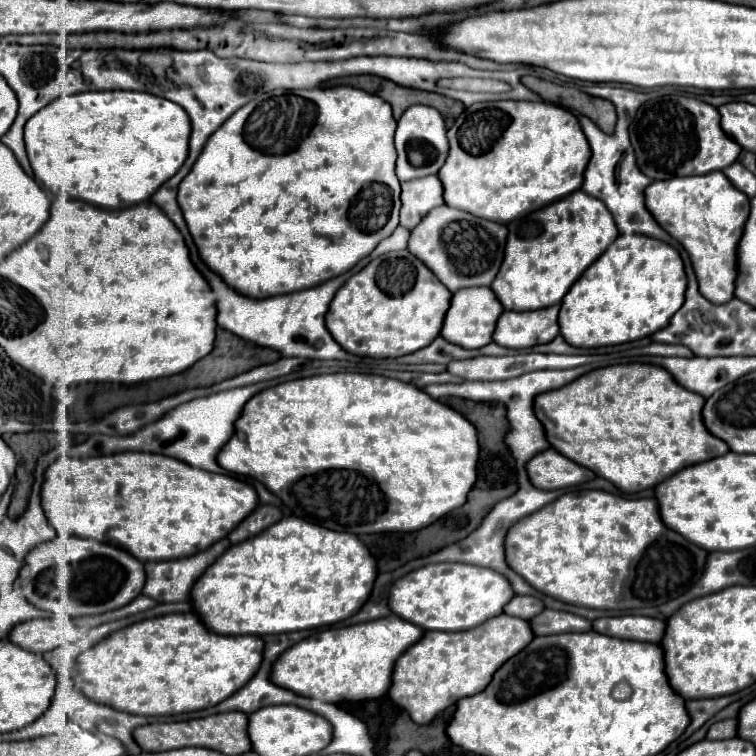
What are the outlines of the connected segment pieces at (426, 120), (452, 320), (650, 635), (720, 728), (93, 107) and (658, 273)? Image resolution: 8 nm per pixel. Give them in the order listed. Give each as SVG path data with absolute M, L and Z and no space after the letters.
M423 104L409 106L397 122L395 148L397 148L397 178L401 182L437 174L441 170L441 166L445 164L447 152L449 152L443 116L431 106L423 106Z
M461 288L461 292L453 294L451 308L447 310L441 336L453 344L457 342L471 342L471 344L489 344L493 342L493 332L497 326L499 316L503 314L503 304L497 300L491 288Z
M613 616L613 618L597 618L593 622L593 630L625 640L639 640L639 642L655 642L659 644L665 636L665 622L649 616Z
M737 720L715 722L707 732L709 740L725 740L725 738L735 738L735 736L737 736Z
M109 90L109 92L81 92L81 94L71 94L71 96L61 96L57 100L53 100L53 104L47 104L41 112L37 112L29 124L25 124L25 144L27 144L27 154L29 154L29 162L33 168L35 178L45 186L47 192L51 192L53 196L57 196L59 192L67 192L71 198L77 200L85 200L89 204L101 206L101 208L127 208L133 204L139 204L143 200L149 200L157 188L167 182L185 162L187 154L189 154L189 136L191 136L191 120L187 116L187 112L179 106L173 104L171 100L165 98L157 98L153 94L145 94L145 92L127 92L127 90Z
M621 234L603 252L603 256L581 274L577 284L573 284L573 288L565 294L561 302L561 312L559 312L561 336L571 346L577 346L577 348L613 346L613 344L633 342L633 340L651 336L657 330L665 328L673 318L673 314L683 306L685 290L687 290L685 266L683 266L681 254L673 246L641 234L633 234L633 236Z

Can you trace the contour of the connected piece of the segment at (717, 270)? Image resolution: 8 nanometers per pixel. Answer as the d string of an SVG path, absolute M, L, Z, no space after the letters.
M711 172L705 176L653 182L645 190L645 204L653 212L653 218L689 252L699 292L713 304L733 300L737 280L737 248L751 210L749 198L737 190L723 172Z

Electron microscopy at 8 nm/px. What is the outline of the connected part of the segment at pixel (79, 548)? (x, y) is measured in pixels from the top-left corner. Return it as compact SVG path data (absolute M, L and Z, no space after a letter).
M77 536L53 538L29 552L17 584L23 596L41 610L85 616L121 608L137 598L145 584L145 568L141 560L111 544Z

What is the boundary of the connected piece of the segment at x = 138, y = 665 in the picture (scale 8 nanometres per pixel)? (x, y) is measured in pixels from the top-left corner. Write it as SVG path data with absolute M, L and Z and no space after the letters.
M195 612L165 614L151 620L131 624L113 632L109 638L83 652L77 658L75 684L81 692L111 708L133 712L141 716L169 716L181 712L195 712L215 706L237 690L241 690L259 670L263 662L265 642L259 636L225 636L211 632Z

